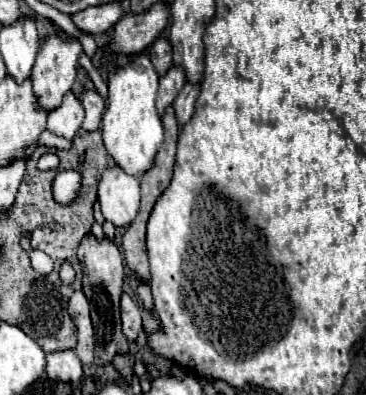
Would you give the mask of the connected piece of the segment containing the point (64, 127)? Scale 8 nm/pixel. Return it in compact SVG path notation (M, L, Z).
M69 92L63 98L63 104L57 110L49 112L47 130L67 140L73 140L73 136L81 128L81 122L83 122L83 108L79 108L79 98L75 98L73 92Z

